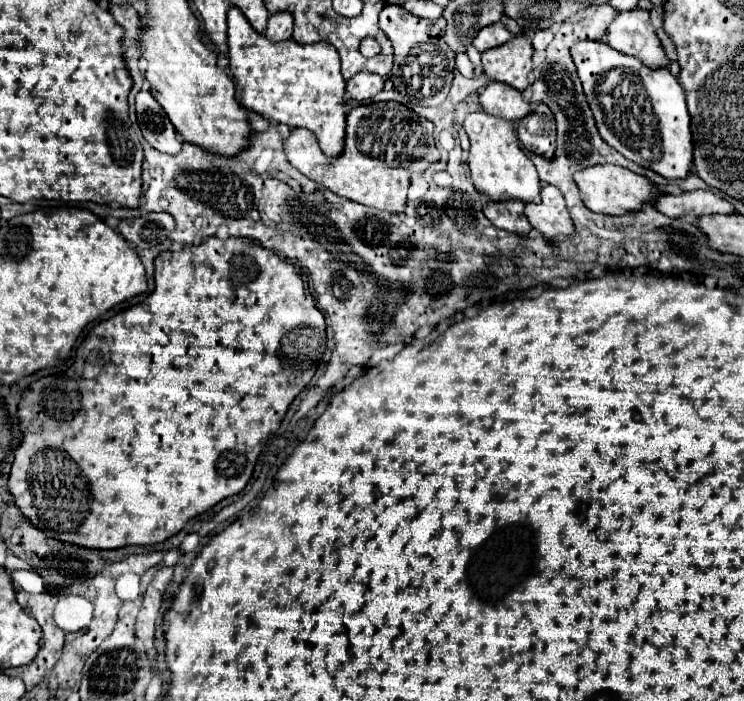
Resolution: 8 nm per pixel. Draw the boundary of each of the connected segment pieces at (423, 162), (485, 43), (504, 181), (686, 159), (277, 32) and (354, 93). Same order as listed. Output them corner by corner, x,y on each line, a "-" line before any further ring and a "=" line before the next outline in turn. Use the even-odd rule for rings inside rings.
376,102
362,104
346,116
346,146
336,158
324,156
316,144
316,136
306,128
294,128
284,140
284,152
288,162
294,164
304,176
326,186
334,194
360,202
364,206
388,212
404,212
406,192
412,172
424,172
428,162
440,158
434,148
432,122
420,118
416,112
398,102
-
428,152
428,156
422,156
=
496,22
496,24
490,24
488,28
482,28
472,46
478,50
478,52
484,52
484,50
490,50
490,48
496,48
504,42
508,42
512,38
512,34
506,30
506,26
502,22
=
472,112
464,120
464,130
470,138
470,178
476,190
488,196
488,200
510,200
540,202
540,178
532,160
520,150
514,124
510,120
488,116
486,112
=
580,40
572,48
586,100
604,142
624,158
652,168
664,178
684,178
692,164
690,116
684,90
668,68
648,68
634,56
616,52
602,40
=
274,12
270,18
268,18
268,26
266,26
266,36
270,40
288,40
292,38
292,14
290,12
=
360,72
346,82
346,90
354,100
368,100
384,88
384,80
372,72

